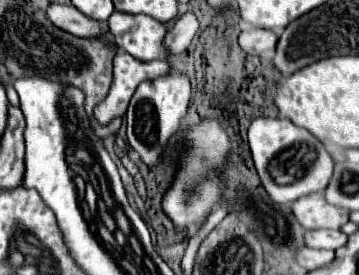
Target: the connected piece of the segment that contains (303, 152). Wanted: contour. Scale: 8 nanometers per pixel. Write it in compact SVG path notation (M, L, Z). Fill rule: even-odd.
M255 118L249 126L249 146L257 174L273 202L291 204L301 196L323 192L325 186L329 186L329 178L333 176L335 166L333 158L325 146L313 138L313 134L295 126L293 122L281 118ZM271 172L275 172L279 180L273 178Z

